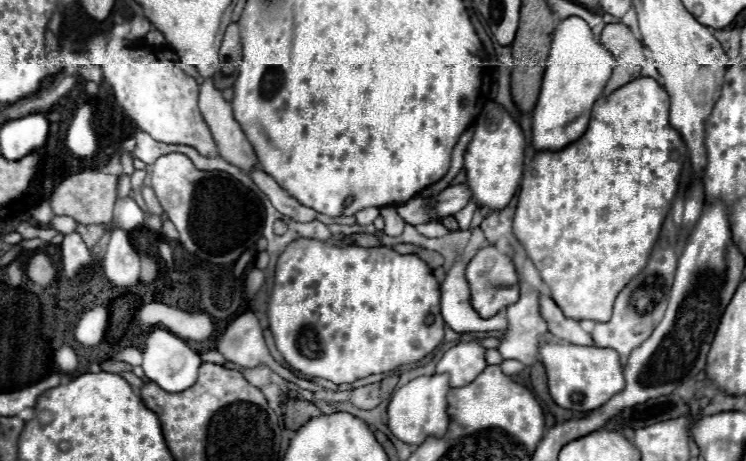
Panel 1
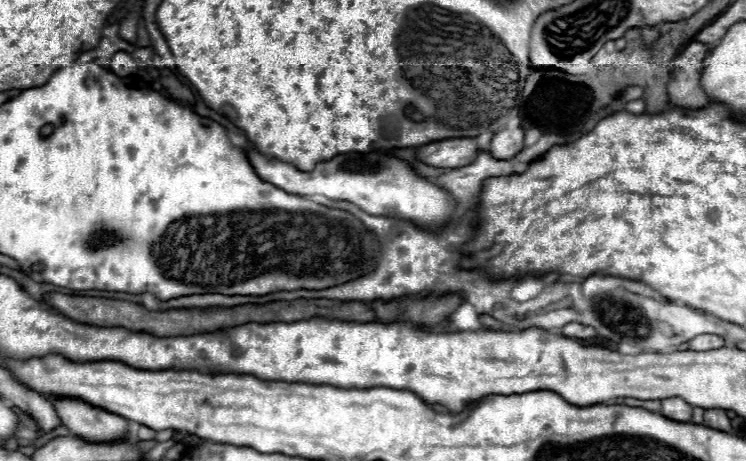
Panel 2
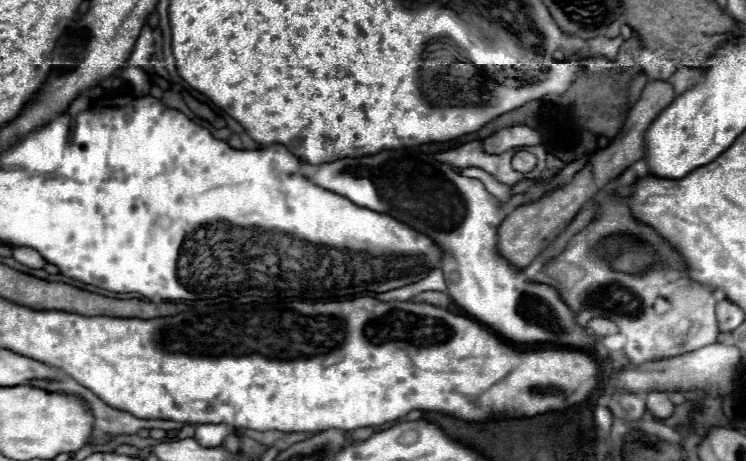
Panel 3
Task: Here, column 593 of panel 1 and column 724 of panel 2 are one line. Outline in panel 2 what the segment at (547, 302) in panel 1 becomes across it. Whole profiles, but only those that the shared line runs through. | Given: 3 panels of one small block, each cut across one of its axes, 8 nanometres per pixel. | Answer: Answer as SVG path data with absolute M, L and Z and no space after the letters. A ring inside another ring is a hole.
M700 334L690 340L690 350L712 350L722 346L726 346L726 342L722 336L716 336L716 334Z

